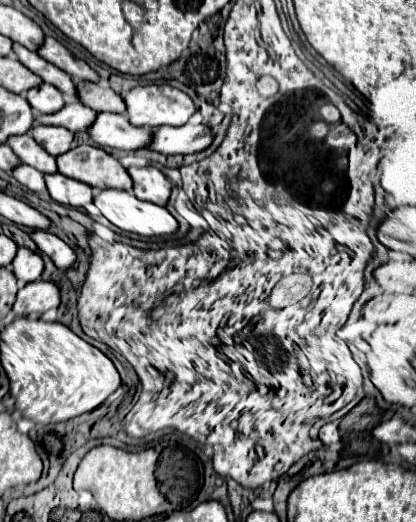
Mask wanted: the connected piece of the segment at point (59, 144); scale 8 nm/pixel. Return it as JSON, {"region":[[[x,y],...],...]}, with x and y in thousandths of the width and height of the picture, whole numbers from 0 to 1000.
{"region":[[[91,239],[91,243],[82,243],[77,259],[130,301],[149,297],[154,289],[168,289],[173,285],[173,270],[178,270],[178,255],[154,247],[154,243]]]}

